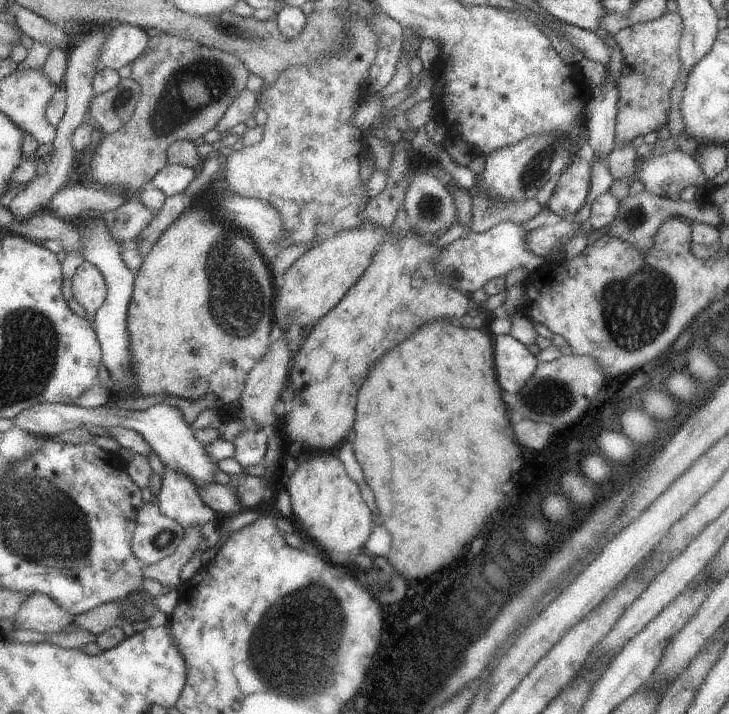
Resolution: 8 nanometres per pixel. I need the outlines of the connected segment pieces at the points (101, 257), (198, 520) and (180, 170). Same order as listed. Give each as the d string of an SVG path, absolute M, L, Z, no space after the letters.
M102 219L75 220L80 230L82 243L82 256L84 261L88 261L103 276L106 296L104 302L97 308L94 313L92 328L96 335L97 343L100 347L100 358L109 372L109 379L115 384L113 389L119 396L127 396L126 390L132 383L130 373L128 372L128 337L126 332L126 315L127 308L132 296L132 285L134 282L135 272L128 270L120 256L121 248L113 239L109 239L107 226Z
M164 468L161 479L161 489L156 496L156 506L162 516L173 520L184 530L187 530L187 528L195 528L195 526L210 524L217 518L216 512L211 510L211 508L207 508L207 506L201 502L195 484L193 484L185 474L180 474Z
M167 163L145 185L145 189L147 187L159 188L165 194L165 197L175 195L176 193L181 193L193 181L194 176L195 172L190 167Z

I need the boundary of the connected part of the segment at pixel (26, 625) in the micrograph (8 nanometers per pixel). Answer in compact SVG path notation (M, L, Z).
M38 593L29 595L10 619L13 629L47 635L71 628L72 616L64 609L58 608L53 600Z

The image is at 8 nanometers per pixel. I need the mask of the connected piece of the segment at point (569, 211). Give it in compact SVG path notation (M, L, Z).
M579 156L567 164L558 177L553 194L547 200L547 208L561 219L570 220L586 202L591 164Z

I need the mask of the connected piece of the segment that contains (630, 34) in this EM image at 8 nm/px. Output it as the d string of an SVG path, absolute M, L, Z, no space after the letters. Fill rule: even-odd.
M666 12L656 19L636 23L619 30L612 37L623 55L617 84L614 146L631 142L637 136L658 131L667 125L669 93L679 72L678 42L682 33L679 13Z

